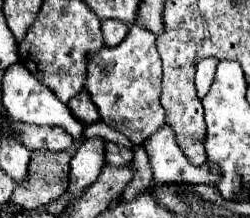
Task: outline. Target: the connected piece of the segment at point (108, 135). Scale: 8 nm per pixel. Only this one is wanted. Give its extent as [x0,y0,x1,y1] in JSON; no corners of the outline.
[84,122,134,149]

